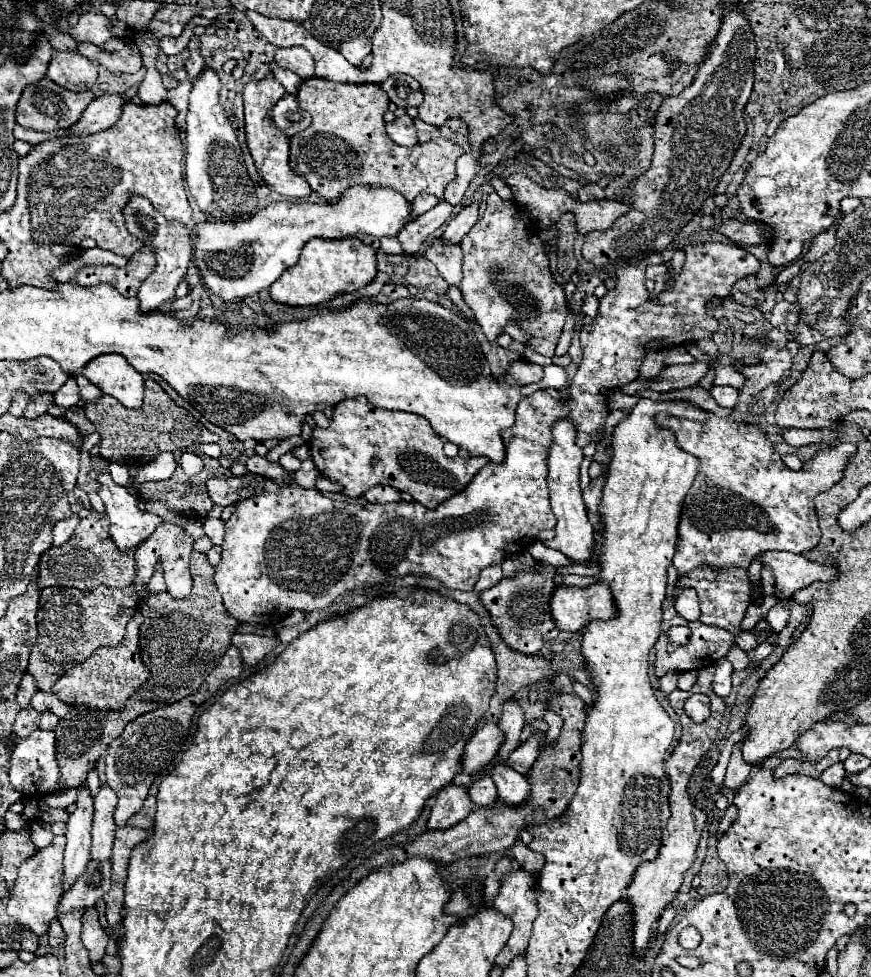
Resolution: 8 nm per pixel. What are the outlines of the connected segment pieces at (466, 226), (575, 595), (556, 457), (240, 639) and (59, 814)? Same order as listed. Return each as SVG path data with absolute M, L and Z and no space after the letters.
M474 203L474 205L464 207L456 217L450 219L450 223L448 223L446 231L442 233L440 241L444 245L460 245L462 237L474 227L476 221L478 221L478 205Z
M594 583L590 587L556 587L552 597L550 597L550 615L554 625L558 627L558 631L580 631L582 625L586 625L586 621L592 619L610 619L614 617L614 603L610 597L610 589L608 585L602 583Z
M568 419L554 421L552 423L552 445L550 445L550 453L548 453L548 487L550 487L552 511L558 519L558 523L554 529L556 537L552 541L548 541L546 545L562 551L572 561L590 561L594 557L594 527L588 519L586 505L582 501L582 493L580 493L580 485L578 485L582 461L584 461L584 453L576 445L576 425Z
M236 633L232 637L232 645L236 645L242 653L242 659L246 665L256 665L260 663L276 645L276 637L266 637L266 635L252 635L252 633Z
M44 809L38 813L40 819L44 819L46 823L56 823L56 821L68 821L70 813L64 809Z

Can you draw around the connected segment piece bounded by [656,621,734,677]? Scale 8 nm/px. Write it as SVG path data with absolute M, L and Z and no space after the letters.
M686 621L692 637L690 643L674 652L666 651L666 633L658 637L656 643L656 675L662 677L668 671L692 671L718 663L726 657L730 645L734 643L734 635L726 629L704 625L702 621Z

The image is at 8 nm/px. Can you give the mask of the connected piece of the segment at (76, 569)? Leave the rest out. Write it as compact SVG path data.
M96 511L80 519L70 541L60 547L50 547L46 553L42 553L36 579L40 589L62 585L76 587L82 591L94 589L98 585L124 589L130 585L130 581L134 581L134 551L118 553L118 549L114 549L114 543L110 541L108 533L108 519Z

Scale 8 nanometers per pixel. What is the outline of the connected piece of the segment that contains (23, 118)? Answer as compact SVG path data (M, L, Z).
M42 79L34 85L28 85L22 91L22 97L18 101L16 107L16 123L22 125L24 129L32 129L32 131L54 131L54 129L64 129L74 125L74 121L78 121L78 117L82 115L82 111L86 109L86 105L94 99L94 93L90 89L86 91L68 91L60 85L56 85L50 79Z

